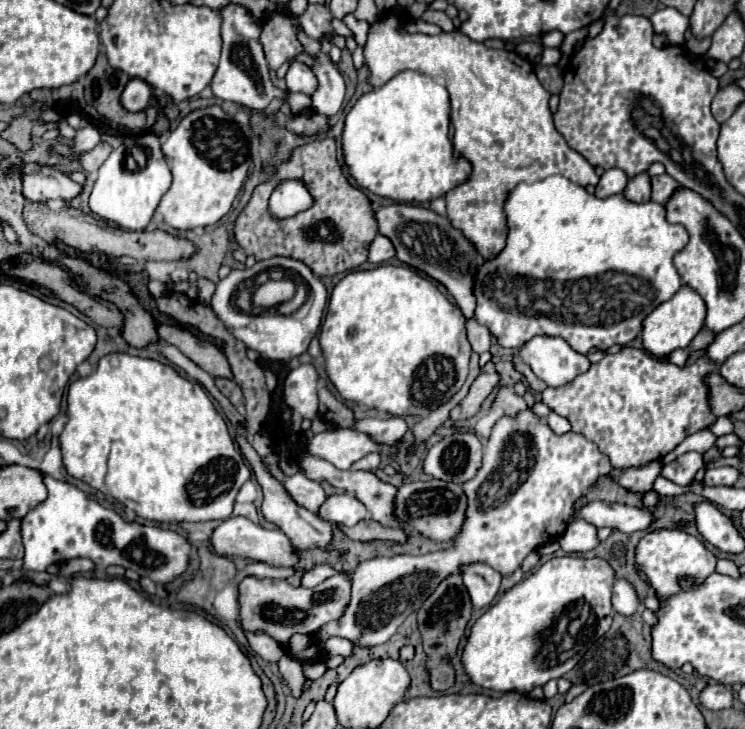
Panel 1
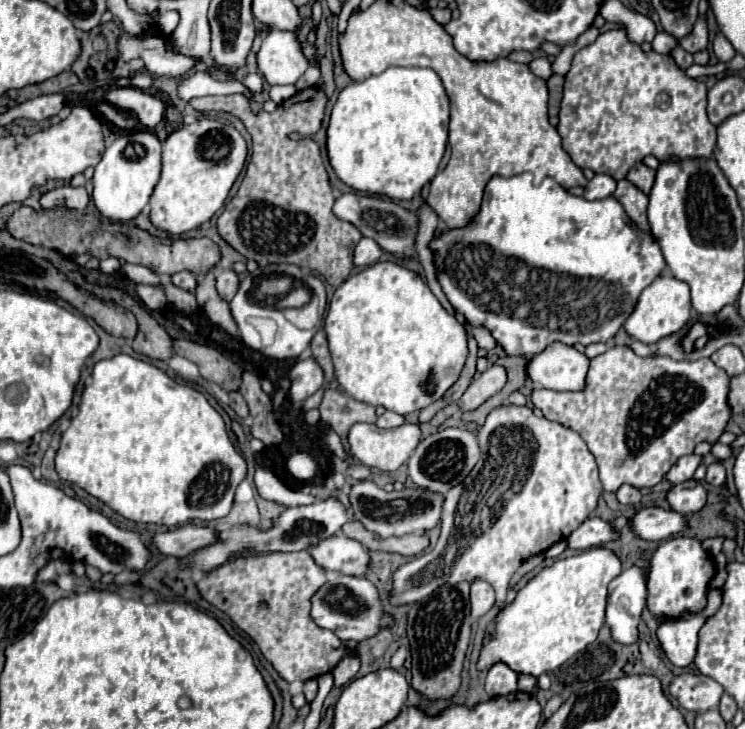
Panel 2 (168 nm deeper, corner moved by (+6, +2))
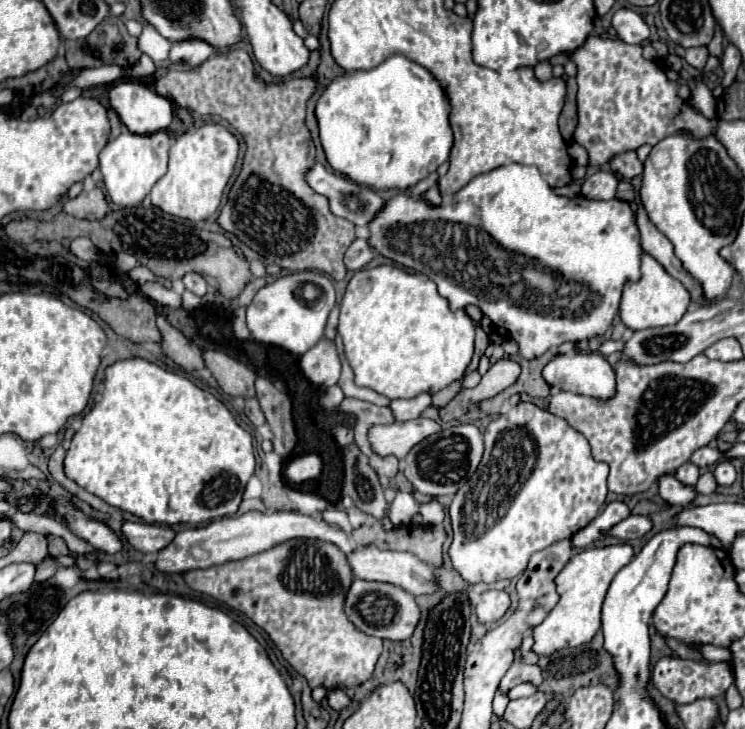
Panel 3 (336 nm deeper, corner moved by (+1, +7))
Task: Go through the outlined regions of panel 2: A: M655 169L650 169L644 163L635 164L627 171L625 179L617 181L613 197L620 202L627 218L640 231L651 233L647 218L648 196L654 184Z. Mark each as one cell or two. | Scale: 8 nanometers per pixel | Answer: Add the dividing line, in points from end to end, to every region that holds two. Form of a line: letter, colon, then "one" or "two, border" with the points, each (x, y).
A: two, border (624, 179), (633, 183), (646, 195)

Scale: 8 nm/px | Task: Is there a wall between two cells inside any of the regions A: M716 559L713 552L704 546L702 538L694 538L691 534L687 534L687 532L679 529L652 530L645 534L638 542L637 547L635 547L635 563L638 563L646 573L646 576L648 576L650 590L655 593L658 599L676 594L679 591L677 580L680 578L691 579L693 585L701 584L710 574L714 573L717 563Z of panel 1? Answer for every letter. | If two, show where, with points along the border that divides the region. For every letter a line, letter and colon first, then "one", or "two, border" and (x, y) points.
A: one

